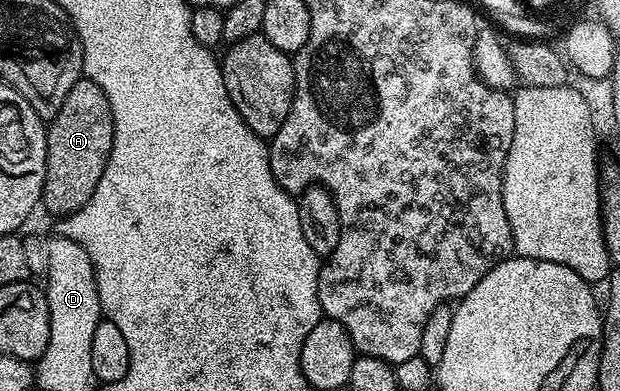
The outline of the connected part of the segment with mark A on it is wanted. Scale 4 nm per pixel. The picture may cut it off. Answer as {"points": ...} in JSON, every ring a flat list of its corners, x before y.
{"points":[[78,79,72,90,68,90,64,106,60,106,58,113,48,121,41,207,46,207,54,218,65,218,80,210,84,202,92,198,92,190,96,190,96,182,100,182,100,174,104,174,104,166,108,166,113,137,112,114,108,98,104,98,104,90,100,90,96,82]]}

